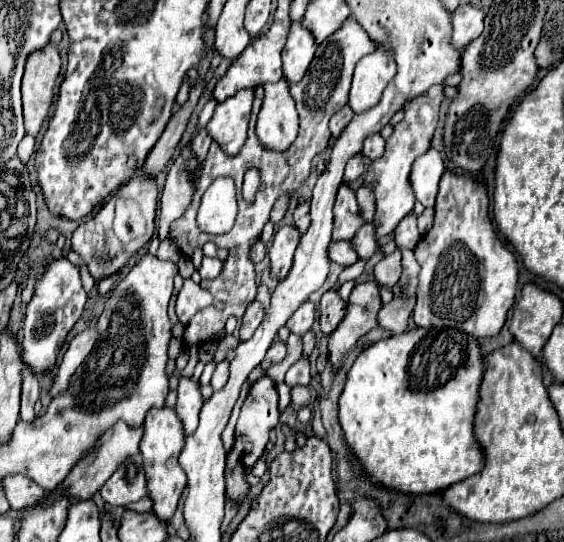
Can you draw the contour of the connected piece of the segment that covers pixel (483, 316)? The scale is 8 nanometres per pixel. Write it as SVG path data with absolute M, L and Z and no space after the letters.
M446 171L440 179L434 211L434 225L414 247L422 271L412 317L424 329L452 327L472 337L496 337L514 305L518 263L494 233L488 217L486 187L472 177Z

